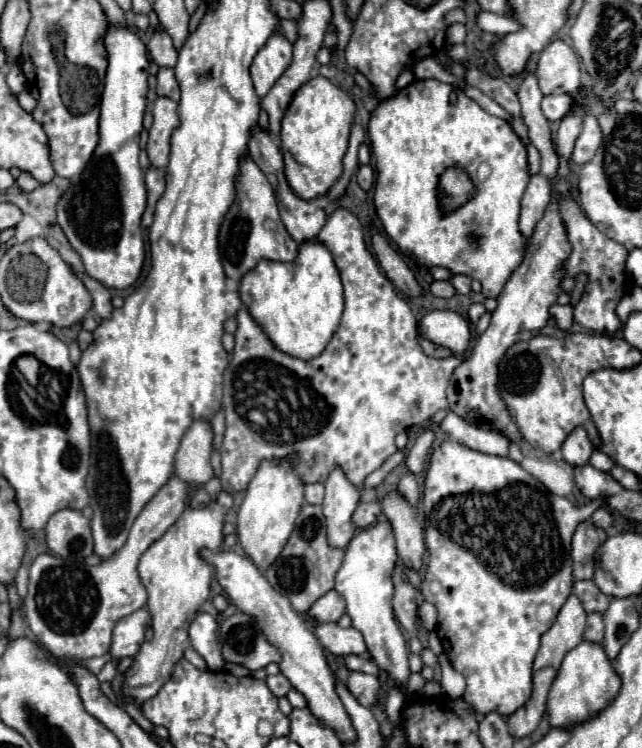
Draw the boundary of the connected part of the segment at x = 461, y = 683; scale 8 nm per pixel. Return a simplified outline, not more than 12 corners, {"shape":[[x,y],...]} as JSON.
{"shape":[[445,656],[441,664],[441,688],[451,700],[465,692],[465,678],[457,674]]}

